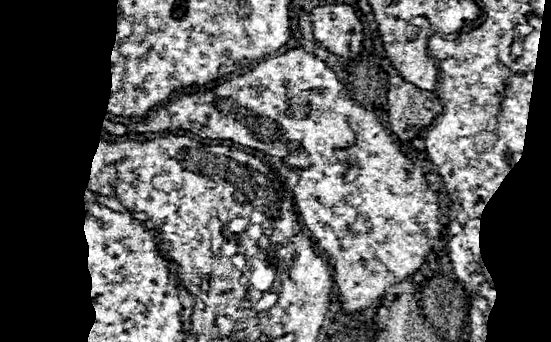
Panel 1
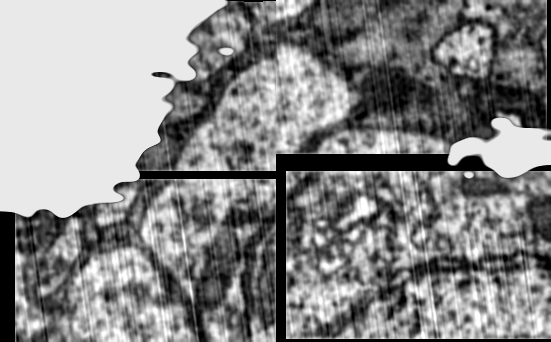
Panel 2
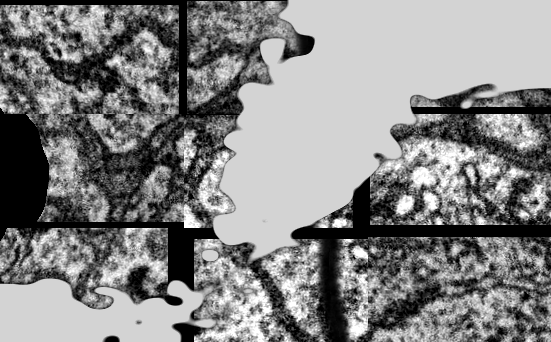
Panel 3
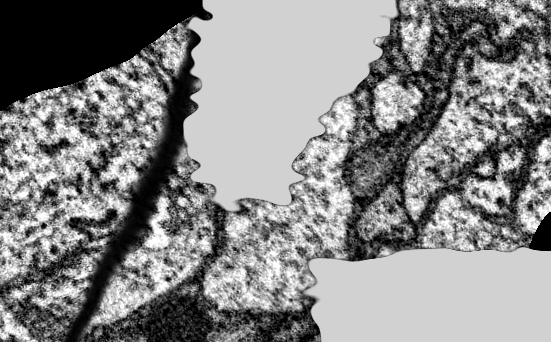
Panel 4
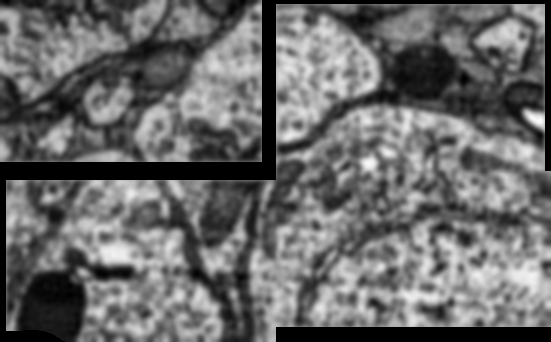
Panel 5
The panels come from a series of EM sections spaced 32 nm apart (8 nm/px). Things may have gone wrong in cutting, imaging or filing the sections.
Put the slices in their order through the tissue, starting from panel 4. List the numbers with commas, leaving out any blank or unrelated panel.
4, 5, 2, 1, 3

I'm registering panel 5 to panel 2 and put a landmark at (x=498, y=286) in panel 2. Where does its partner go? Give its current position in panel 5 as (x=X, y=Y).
(x=497, y=246)

